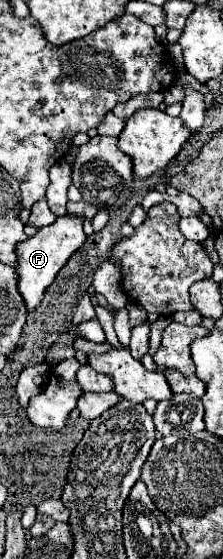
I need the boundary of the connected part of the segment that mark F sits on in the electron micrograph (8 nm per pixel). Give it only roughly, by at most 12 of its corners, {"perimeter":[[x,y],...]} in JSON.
{"perimeter":[[68,213],[16,249],[28,311],[82,247],[82,217]]}

